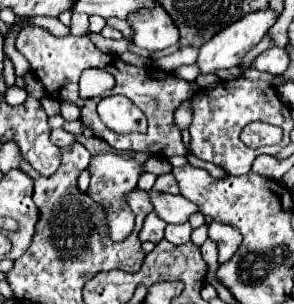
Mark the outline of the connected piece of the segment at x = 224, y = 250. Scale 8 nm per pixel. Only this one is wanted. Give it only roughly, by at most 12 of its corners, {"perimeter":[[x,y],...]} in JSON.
{"perimeter":[[209,225],[209,239],[219,247],[219,263],[231,259],[241,233],[231,225]]}

